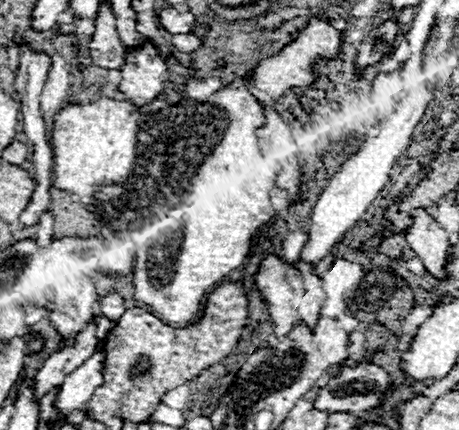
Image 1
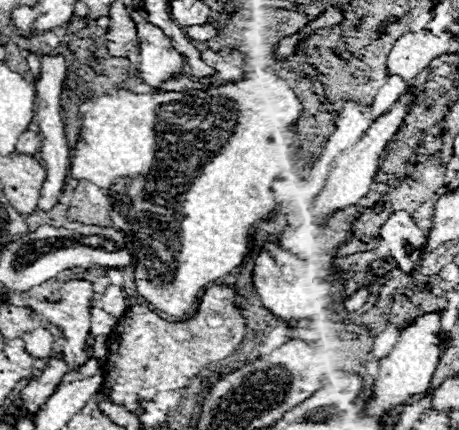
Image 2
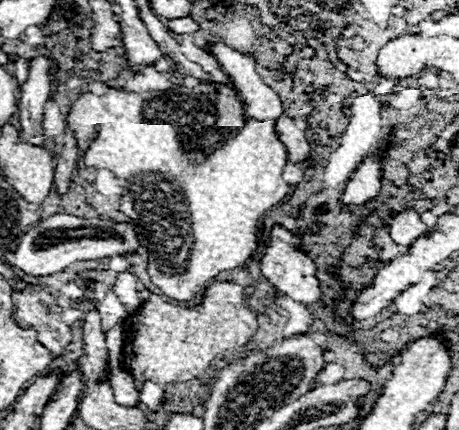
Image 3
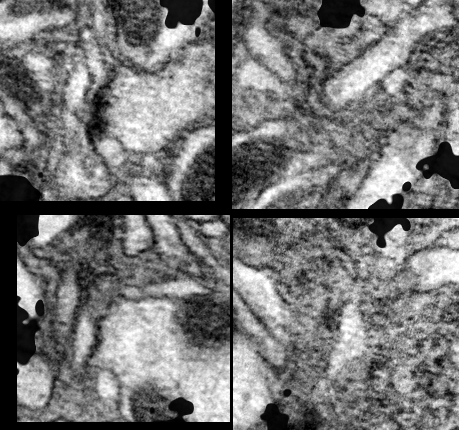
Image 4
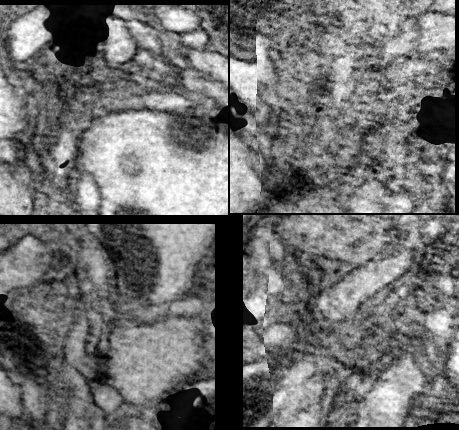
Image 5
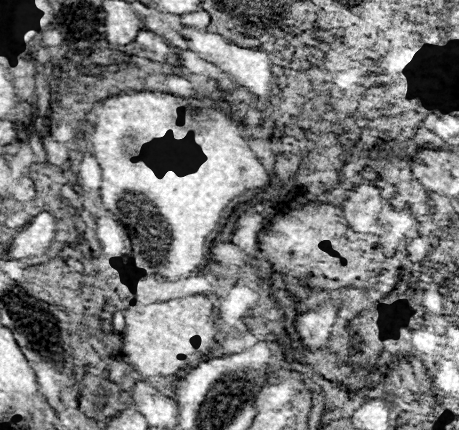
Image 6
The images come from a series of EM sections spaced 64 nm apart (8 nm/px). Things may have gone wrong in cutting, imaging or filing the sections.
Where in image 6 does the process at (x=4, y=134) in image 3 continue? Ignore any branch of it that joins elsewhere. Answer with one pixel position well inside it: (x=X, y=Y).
(x=2, y=132)

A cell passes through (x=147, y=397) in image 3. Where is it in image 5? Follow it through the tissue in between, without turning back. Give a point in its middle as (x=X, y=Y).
(x=107, y=398)

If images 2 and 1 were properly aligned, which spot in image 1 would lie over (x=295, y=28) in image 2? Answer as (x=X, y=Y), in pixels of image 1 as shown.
(x=280, y=51)

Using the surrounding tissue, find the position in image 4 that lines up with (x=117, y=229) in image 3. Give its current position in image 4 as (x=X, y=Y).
(x=87, y=1)

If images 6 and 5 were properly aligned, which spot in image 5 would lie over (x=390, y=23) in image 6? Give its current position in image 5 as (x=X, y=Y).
(x=386, y=7)

